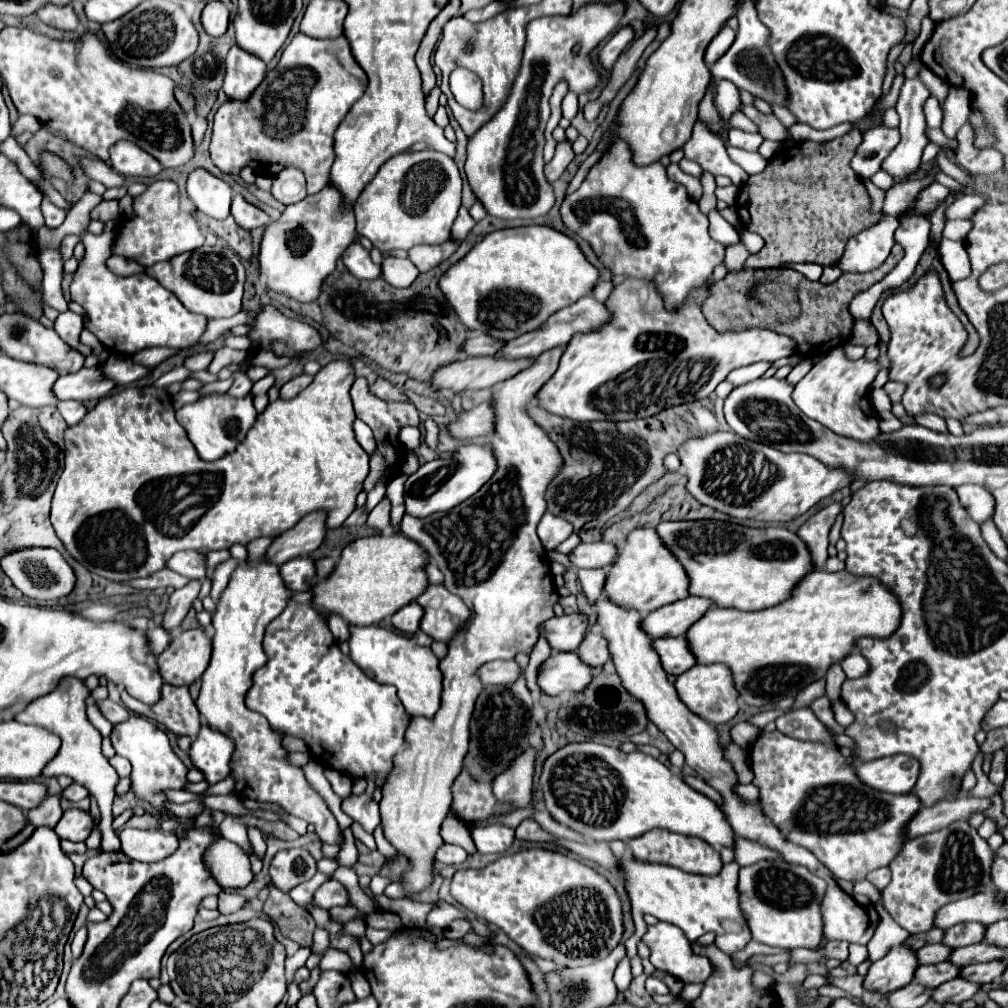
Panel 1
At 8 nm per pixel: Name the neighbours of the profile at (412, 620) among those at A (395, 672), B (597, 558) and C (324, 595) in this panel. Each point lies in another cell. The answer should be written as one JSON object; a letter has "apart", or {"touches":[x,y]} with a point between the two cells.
{"A":{"touches":[401,633]},"B":"apart","C":{"touches":[401,607]}}

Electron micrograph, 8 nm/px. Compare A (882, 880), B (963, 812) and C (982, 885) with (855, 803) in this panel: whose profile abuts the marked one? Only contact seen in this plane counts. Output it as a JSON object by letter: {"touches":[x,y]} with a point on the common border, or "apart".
{"A":{"touches":[875,869]},"B":{"touches":[908,821]},"C":{"touches":[897,853]}}

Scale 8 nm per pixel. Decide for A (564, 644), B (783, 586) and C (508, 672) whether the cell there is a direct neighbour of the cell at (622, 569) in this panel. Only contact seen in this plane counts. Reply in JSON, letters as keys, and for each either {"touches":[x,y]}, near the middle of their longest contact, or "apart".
{"A":"apart","B":{"touches":[675,558]},"C":"apart"}

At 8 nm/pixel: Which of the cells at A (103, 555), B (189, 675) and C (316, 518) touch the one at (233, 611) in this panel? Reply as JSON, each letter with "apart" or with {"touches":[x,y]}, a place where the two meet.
{"A":{"touches":[259,537]},"B":{"touches":[210,657]},"C":{"touches":[264,554]}}

